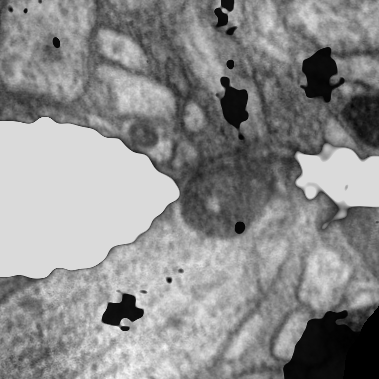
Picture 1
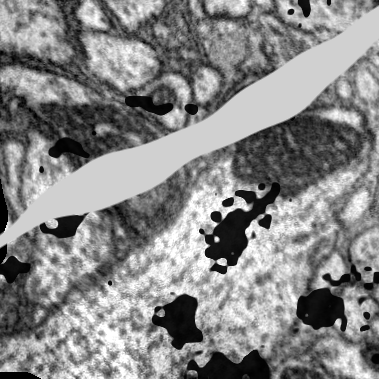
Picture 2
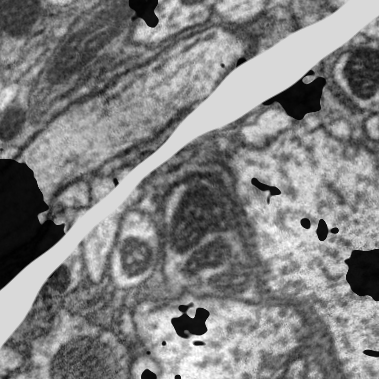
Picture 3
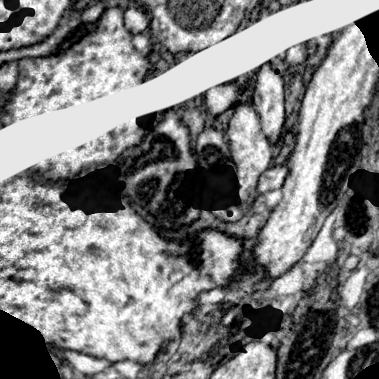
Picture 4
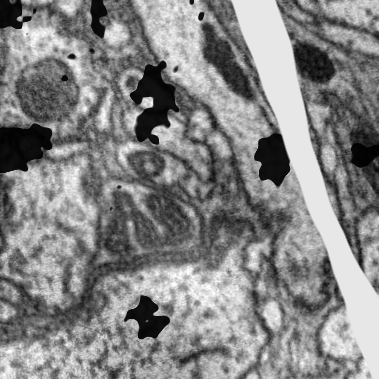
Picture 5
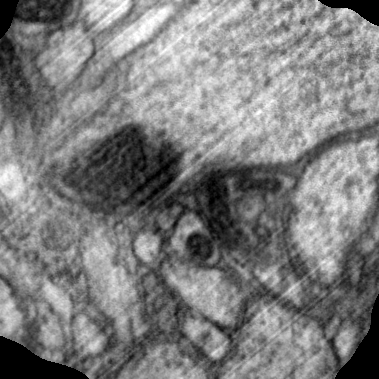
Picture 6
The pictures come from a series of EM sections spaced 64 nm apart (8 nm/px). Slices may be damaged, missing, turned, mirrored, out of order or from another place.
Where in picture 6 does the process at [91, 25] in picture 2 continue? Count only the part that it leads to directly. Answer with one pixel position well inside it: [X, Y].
[215, 344]

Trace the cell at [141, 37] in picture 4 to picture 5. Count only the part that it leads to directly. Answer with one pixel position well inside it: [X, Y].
[58, 151]

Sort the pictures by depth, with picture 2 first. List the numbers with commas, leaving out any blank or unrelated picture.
2, 6, 1, 4, 5, 3

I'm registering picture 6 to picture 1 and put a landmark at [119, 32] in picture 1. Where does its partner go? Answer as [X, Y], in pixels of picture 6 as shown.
[198, 349]

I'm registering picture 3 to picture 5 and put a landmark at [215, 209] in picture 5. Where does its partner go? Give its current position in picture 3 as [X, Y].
[165, 176]

